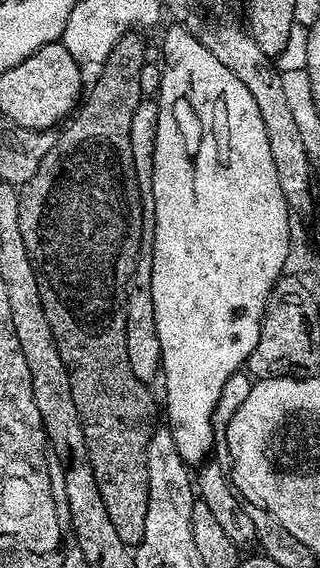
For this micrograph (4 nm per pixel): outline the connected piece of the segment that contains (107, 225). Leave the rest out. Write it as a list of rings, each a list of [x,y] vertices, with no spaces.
[[[130,32],[122,36],[111,48],[105,62],[100,63],[97,79],[93,87],[88,87],[83,101],[78,105],[75,113],[64,123],[63,129],[57,134],[55,144],[37,168],[35,174],[27,180],[19,190],[19,232],[23,234],[25,251],[29,254],[31,268],[35,272],[35,280],[39,284],[39,296],[43,300],[43,312],[47,316],[47,324],[51,324],[51,332],[55,344],[59,348],[59,356],[63,356],[63,364],[67,364],[67,376],[71,376],[71,396],[75,396],[75,408],[79,408],[79,416],[83,424],[83,436],[87,440],[87,452],[91,460],[91,468],[95,472],[95,484],[99,488],[99,496],[103,496],[103,505],[111,515],[111,524],[115,524],[115,532],[119,532],[119,540],[130,548],[136,548],[143,540],[143,532],[147,524],[147,500],[149,499],[149,469],[147,468],[147,444],[151,440],[155,423],[153,413],[159,406],[153,403],[153,394],[150,387],[135,372],[131,372],[131,360],[127,360],[127,284],[135,272],[135,264],[139,258],[141,247],[141,233],[143,232],[143,212],[141,211],[142,187],[135,180],[135,168],[131,160],[131,116],[135,116],[135,108],[142,100],[139,86],[139,72],[142,71],[147,55],[145,55],[145,42],[137,35]]]

